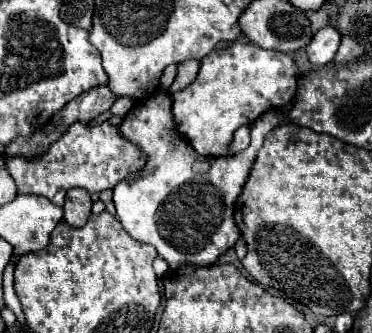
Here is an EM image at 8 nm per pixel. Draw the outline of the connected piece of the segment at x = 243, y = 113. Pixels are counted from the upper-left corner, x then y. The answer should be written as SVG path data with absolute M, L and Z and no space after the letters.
M232 43L224 49L214 49L208 57L202 59L202 67L198 77L182 91L174 93L172 113L178 131L190 141L190 145L204 157L226 157L228 145L240 125L254 123L256 117L266 113L268 109L288 107L296 93L296 75L298 67L292 57L280 51L266 51L256 47L254 43Z

